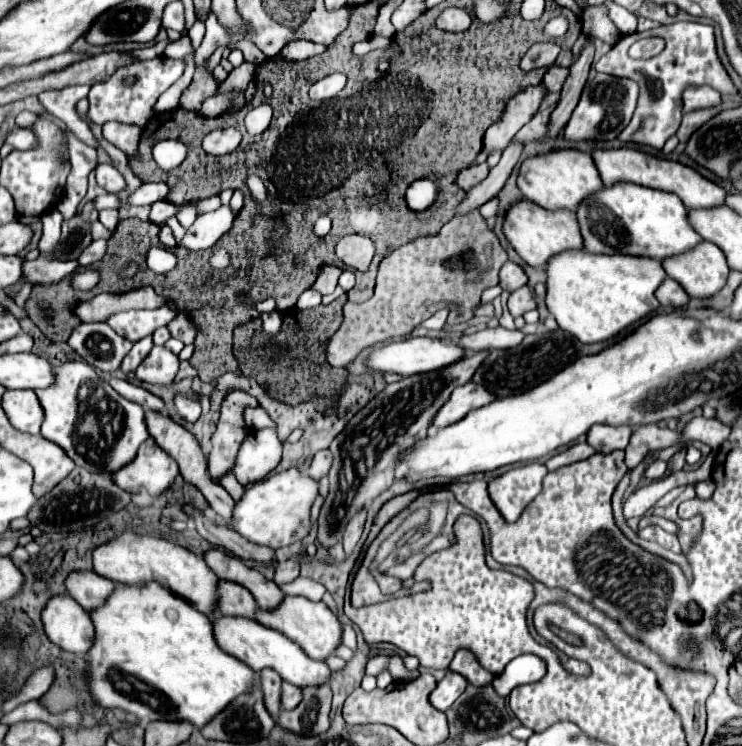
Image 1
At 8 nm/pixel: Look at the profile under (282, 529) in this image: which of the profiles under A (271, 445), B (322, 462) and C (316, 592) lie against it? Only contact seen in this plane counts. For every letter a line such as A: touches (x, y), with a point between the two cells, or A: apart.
A: touches (255, 482)
B: touches (312, 477)
C: apart

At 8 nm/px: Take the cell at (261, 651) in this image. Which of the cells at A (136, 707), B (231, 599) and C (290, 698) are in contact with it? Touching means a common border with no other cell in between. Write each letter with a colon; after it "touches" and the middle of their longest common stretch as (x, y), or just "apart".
A: touches (230, 653)
B: touches (237, 616)
C: touches (293, 684)

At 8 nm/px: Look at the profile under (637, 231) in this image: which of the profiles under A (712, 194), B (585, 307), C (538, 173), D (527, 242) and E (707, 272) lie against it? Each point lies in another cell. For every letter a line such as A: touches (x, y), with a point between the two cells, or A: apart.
A: touches (652, 188)
B: touches (623, 254)
C: touches (588, 197)
D: touches (579, 230)
E: touches (681, 253)

